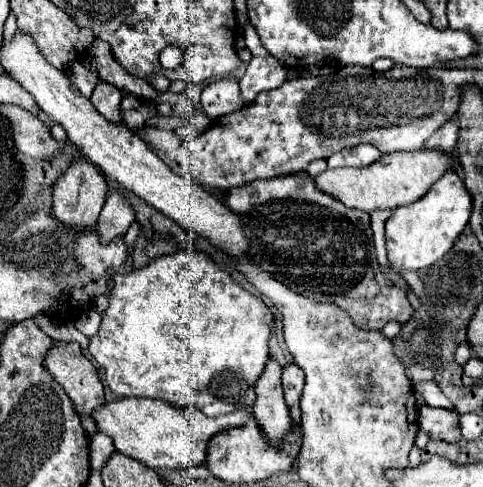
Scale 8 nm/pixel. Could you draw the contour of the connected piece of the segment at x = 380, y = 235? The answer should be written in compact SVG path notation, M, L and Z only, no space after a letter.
M375 209L371 213L371 227L373 227L373 235L375 235L375 249L377 249L377 259L379 259L379 265L389 265L387 261L387 251L385 251L385 221L391 217L391 211L385 209Z

